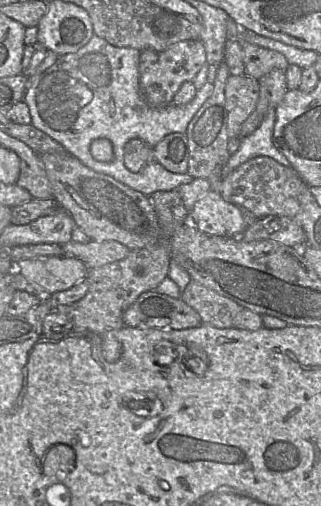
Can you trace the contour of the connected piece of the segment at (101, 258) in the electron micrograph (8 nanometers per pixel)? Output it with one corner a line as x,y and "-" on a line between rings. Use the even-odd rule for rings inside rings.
89,240
86,243
69,242
61,245
63,256
73,256
81,260
88,269
125,258
131,250
117,241
97,242

